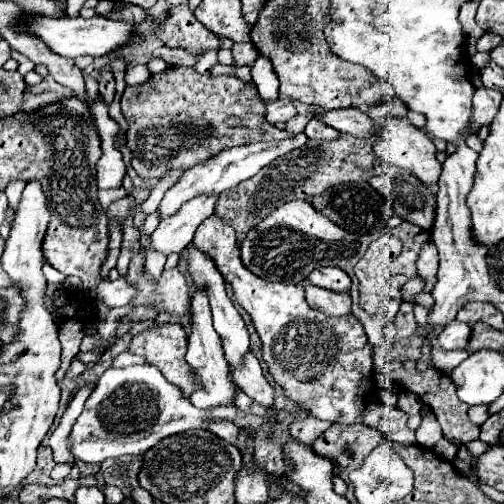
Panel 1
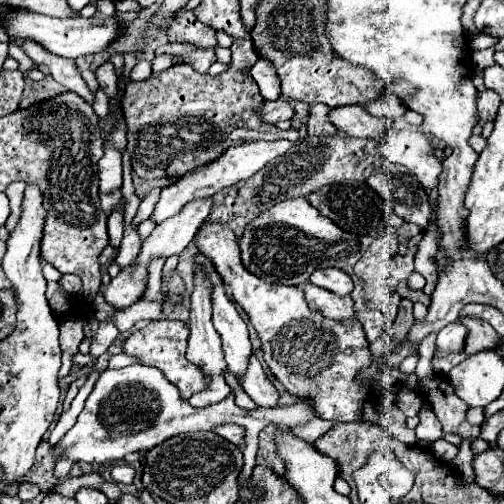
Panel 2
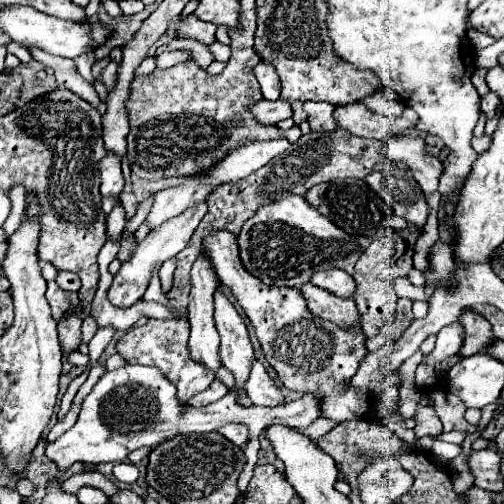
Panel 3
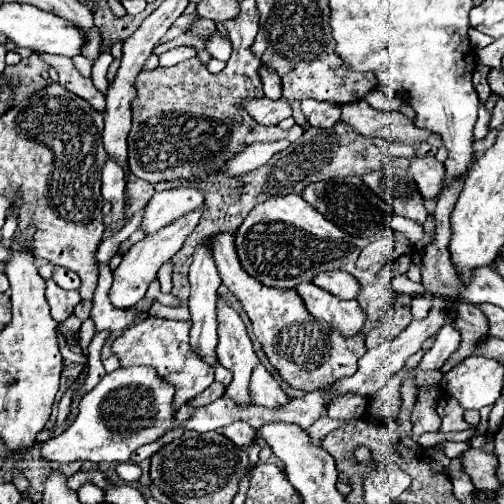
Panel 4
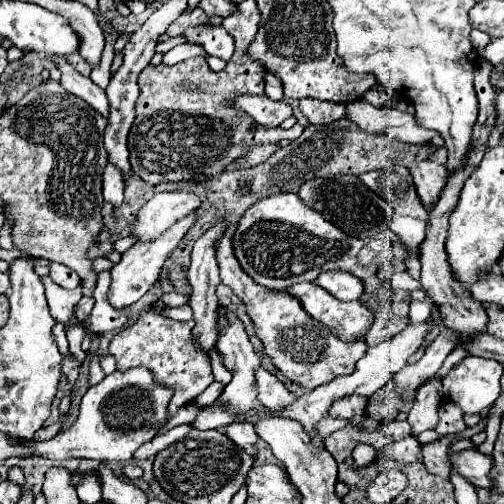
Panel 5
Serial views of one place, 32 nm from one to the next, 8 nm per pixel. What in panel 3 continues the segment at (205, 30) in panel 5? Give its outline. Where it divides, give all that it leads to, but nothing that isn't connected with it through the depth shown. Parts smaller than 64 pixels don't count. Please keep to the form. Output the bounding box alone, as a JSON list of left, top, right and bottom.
[210,40,231,62]

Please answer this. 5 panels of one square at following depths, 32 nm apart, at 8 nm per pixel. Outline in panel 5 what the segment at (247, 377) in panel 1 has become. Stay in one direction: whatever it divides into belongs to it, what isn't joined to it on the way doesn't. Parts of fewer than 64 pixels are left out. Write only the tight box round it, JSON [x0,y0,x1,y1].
[256,368,298,410]

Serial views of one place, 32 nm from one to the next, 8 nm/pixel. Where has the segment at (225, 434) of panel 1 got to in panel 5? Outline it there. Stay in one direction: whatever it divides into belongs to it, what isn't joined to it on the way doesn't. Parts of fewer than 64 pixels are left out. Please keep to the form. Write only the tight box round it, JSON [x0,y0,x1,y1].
[224,422,260,450]

